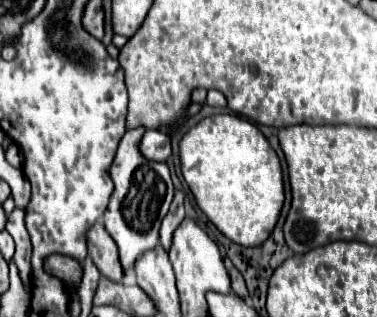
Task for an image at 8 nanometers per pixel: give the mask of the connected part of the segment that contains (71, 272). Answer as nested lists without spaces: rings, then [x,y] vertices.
[[[48,255],[44,259],[44,271],[74,287],[78,287],[82,279],[82,265],[68,255]]]

